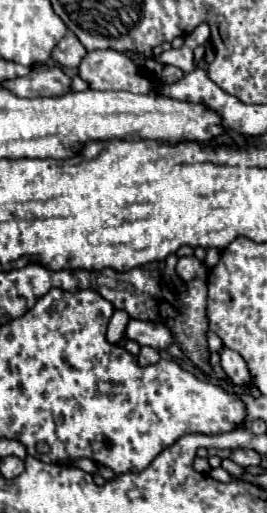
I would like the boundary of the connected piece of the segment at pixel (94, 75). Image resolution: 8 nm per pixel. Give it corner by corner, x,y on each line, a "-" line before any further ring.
114,50
88,52
78,70
80,78
96,90
128,90
138,94
150,92
154,84
126,54

